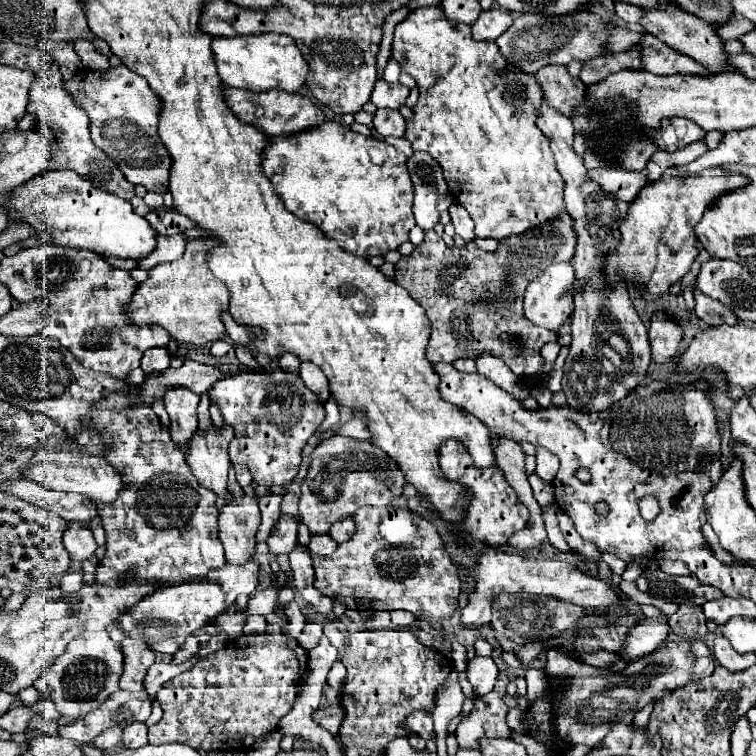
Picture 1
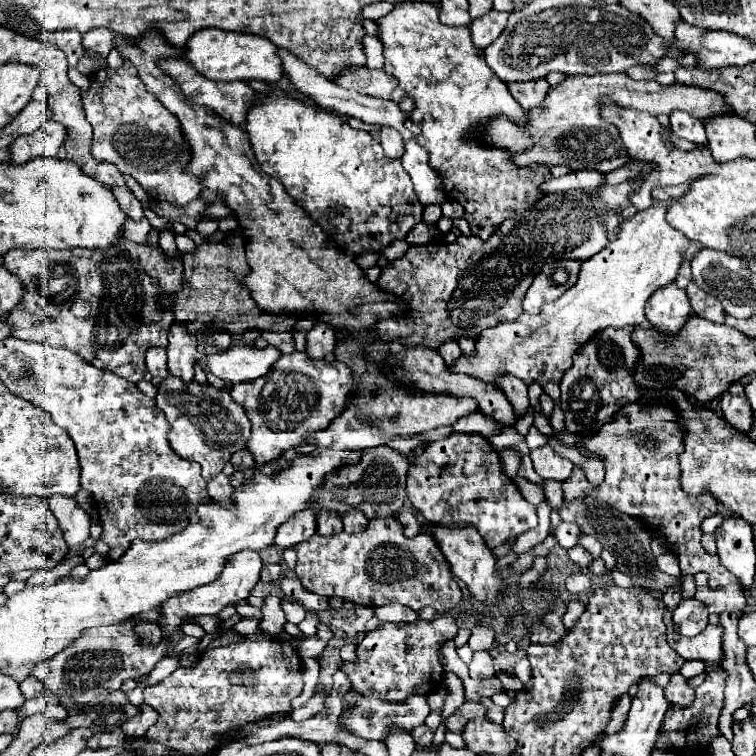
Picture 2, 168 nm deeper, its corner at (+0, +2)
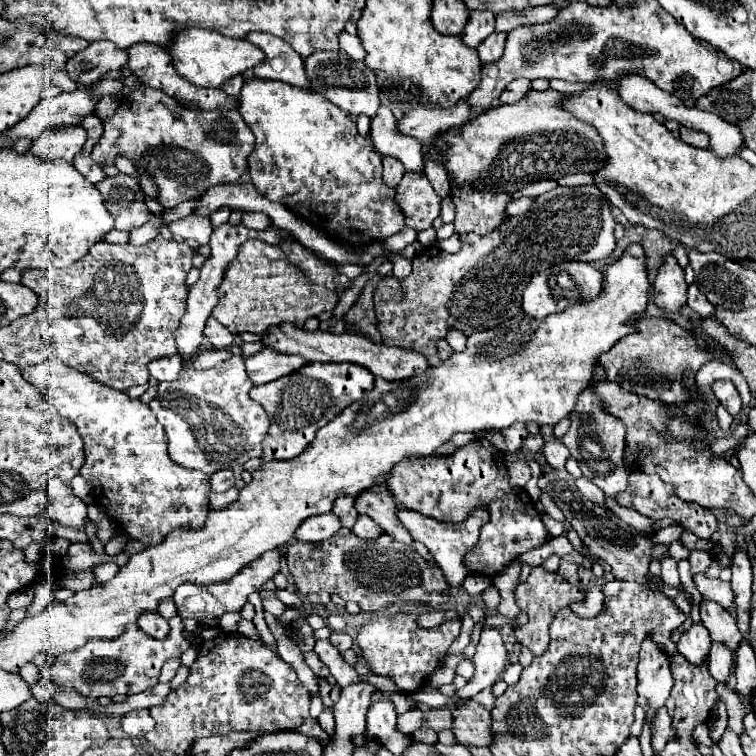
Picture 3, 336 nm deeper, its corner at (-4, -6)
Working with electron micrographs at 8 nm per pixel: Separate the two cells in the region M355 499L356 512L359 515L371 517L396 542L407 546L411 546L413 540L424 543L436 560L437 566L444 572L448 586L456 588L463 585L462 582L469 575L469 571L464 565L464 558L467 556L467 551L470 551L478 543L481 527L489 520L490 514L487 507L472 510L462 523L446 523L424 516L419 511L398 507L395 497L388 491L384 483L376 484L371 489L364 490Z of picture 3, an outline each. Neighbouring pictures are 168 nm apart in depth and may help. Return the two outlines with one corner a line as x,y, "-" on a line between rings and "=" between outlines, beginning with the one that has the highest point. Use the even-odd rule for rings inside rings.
384,483
376,484
371,489
364,490
355,499
355,508
359,515
371,517
396,542
407,546
412,545
413,539
410,532
400,524
396,515
397,501
=
401,507
397,508
396,515
400,520
400,524
410,532
412,539
424,543
434,560
436,560
437,566
444,572
444,578
446,578
448,586
454,588
462,586
462,582
469,575
469,571
466,570
464,565
464,558
467,556
467,551
470,551
478,543
481,527
489,520
490,514
487,507
472,510
462,523
437,521
432,517
424,516
419,511

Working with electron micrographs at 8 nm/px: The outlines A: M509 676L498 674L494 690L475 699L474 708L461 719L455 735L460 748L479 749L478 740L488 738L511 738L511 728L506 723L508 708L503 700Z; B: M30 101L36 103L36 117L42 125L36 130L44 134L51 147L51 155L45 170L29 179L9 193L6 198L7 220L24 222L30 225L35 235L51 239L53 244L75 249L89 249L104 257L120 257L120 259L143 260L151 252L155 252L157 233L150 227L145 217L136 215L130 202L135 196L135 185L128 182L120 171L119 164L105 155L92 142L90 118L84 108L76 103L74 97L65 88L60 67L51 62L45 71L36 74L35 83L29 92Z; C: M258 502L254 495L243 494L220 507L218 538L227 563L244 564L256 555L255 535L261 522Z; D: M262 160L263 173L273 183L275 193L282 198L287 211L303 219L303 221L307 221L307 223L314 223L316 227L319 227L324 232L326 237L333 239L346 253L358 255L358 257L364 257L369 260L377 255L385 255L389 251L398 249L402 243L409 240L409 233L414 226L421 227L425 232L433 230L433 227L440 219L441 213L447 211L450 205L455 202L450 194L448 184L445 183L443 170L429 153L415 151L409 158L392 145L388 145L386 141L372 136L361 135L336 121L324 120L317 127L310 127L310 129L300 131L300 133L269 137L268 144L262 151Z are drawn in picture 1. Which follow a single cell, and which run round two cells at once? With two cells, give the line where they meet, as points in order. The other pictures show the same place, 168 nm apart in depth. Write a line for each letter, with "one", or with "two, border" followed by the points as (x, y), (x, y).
A: one
B: two, border (45, 169), (75, 170), (96, 186), (128, 201)
C: one
D: two, border (408, 157), (406, 169), (414, 190), (412, 211), (417, 225)

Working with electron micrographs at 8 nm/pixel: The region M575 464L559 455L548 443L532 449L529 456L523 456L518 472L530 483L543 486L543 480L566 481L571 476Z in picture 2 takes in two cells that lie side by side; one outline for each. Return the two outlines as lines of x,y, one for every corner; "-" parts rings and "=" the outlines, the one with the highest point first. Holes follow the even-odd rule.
548,443
543,447
532,449
529,453
533,469
537,476
545,480
566,481
571,476
575,464
570,459
559,455
=
523,456
523,459
521,459
518,475
520,477
524,477
524,479
527,479
530,481
530,483
543,486
544,479
537,476
535,473
533,469
532,459
529,458
529,456

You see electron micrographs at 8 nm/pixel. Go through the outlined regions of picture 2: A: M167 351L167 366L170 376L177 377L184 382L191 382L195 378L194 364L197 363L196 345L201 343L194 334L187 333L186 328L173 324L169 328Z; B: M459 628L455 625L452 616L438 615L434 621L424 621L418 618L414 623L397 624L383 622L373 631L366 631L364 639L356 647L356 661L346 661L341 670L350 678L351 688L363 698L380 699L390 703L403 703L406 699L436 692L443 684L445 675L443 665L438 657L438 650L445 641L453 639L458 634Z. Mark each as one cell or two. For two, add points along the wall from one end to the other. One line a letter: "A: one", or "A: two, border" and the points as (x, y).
A: one
B: one

